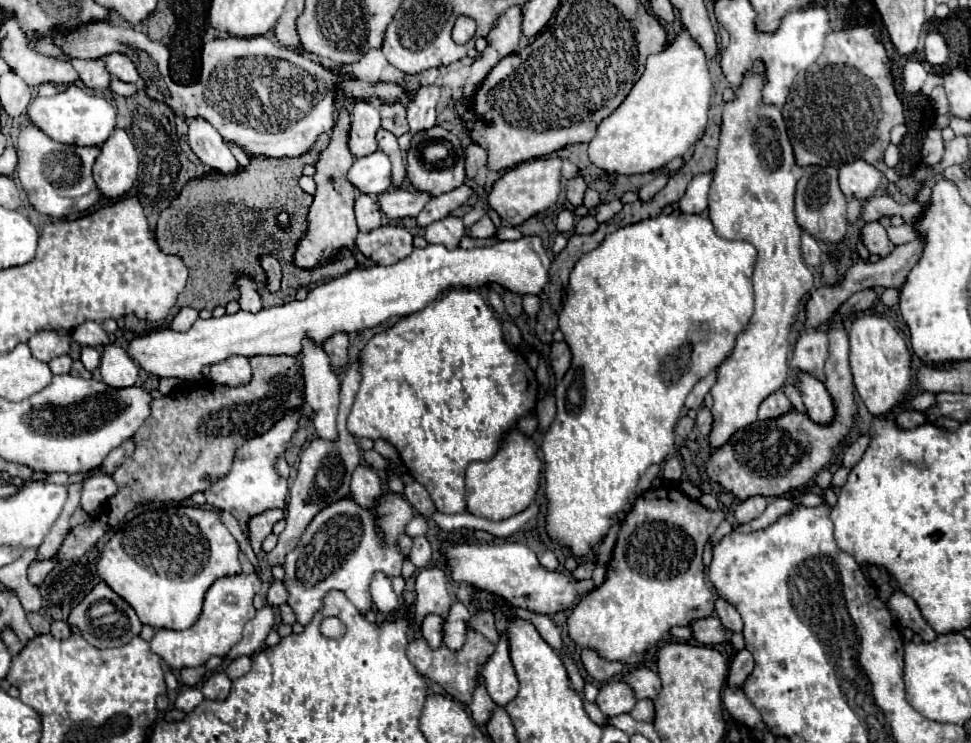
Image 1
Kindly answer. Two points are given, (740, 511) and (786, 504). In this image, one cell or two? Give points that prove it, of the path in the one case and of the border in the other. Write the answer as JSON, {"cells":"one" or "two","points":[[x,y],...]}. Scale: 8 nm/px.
{"cells":"two","points":[[735,524],[748,524],[749,522],[751,522],[751,520],[757,519],[767,509],[769,499]]}

